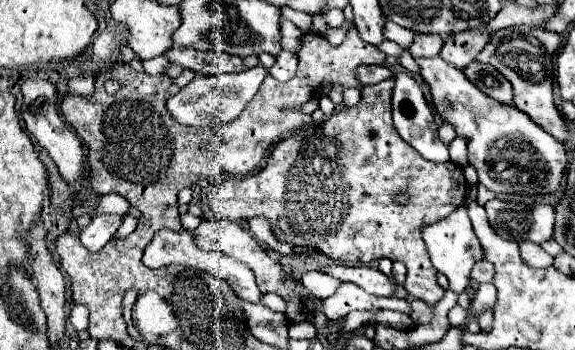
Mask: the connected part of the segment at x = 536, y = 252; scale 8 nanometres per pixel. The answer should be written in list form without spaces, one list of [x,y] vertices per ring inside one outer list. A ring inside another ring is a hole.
[[[522,242],[520,244],[520,252],[522,252],[522,262],[532,266],[532,268],[548,268],[552,266],[552,256],[548,252],[542,250],[540,244],[532,244],[532,242]]]

